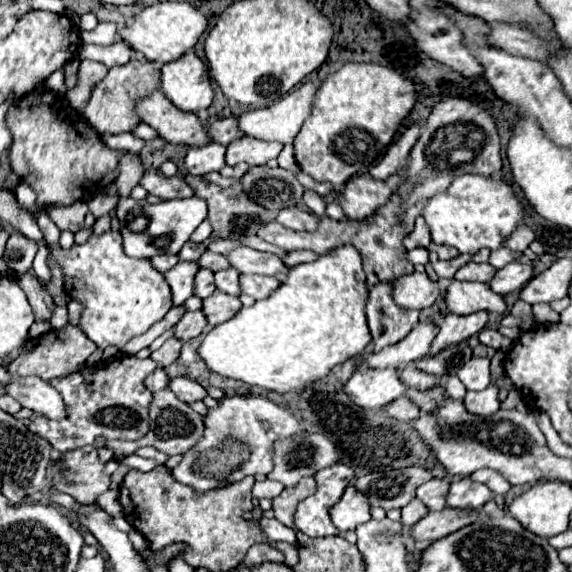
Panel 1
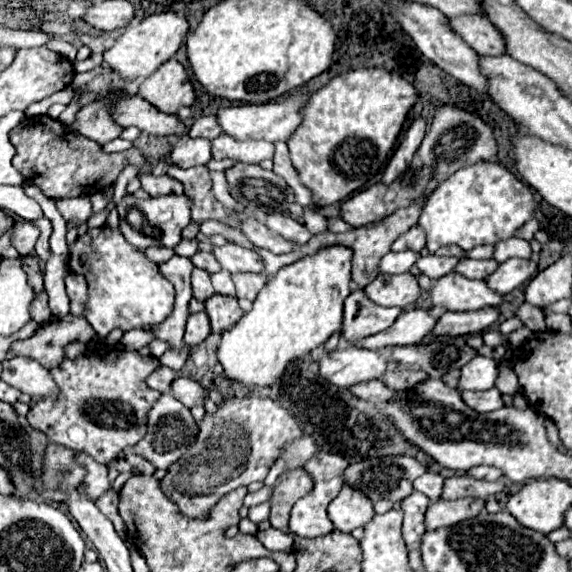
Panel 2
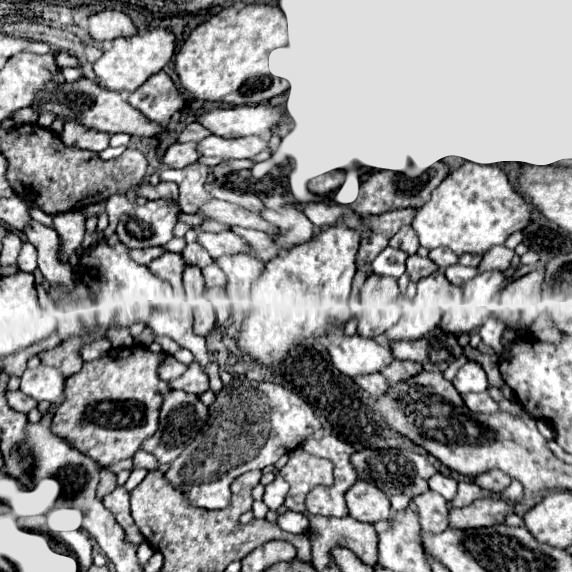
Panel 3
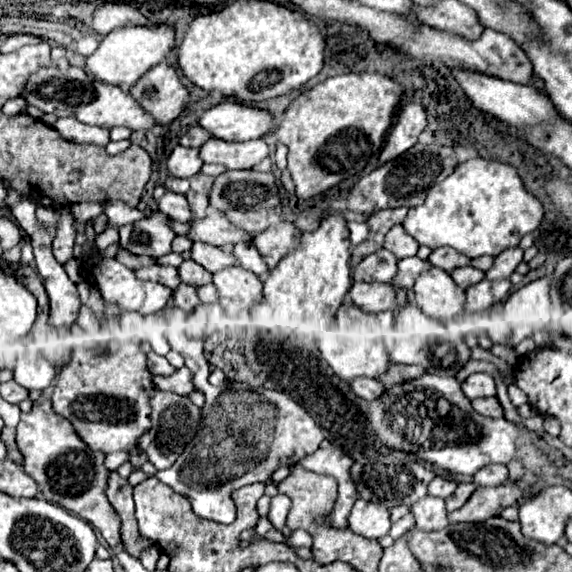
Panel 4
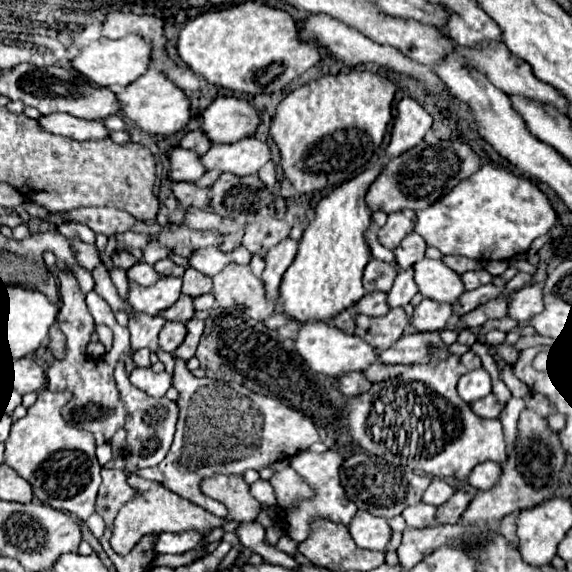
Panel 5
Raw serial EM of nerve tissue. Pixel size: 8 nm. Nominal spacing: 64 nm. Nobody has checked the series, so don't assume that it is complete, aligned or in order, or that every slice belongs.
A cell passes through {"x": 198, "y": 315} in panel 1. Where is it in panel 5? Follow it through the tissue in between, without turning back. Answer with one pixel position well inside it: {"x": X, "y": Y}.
{"x": 173, "y": 335}

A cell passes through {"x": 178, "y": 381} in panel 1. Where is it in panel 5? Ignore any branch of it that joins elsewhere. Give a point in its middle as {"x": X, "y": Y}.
{"x": 156, "y": 385}

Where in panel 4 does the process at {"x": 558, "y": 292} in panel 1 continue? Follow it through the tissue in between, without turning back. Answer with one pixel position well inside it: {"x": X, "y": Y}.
{"x": 530, "y": 308}

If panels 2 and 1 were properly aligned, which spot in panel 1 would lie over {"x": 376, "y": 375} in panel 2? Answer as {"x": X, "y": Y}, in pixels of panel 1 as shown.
{"x": 397, "y": 390}

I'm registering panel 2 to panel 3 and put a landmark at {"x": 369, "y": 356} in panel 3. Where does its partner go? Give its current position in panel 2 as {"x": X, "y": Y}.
{"x": 358, "y": 361}

